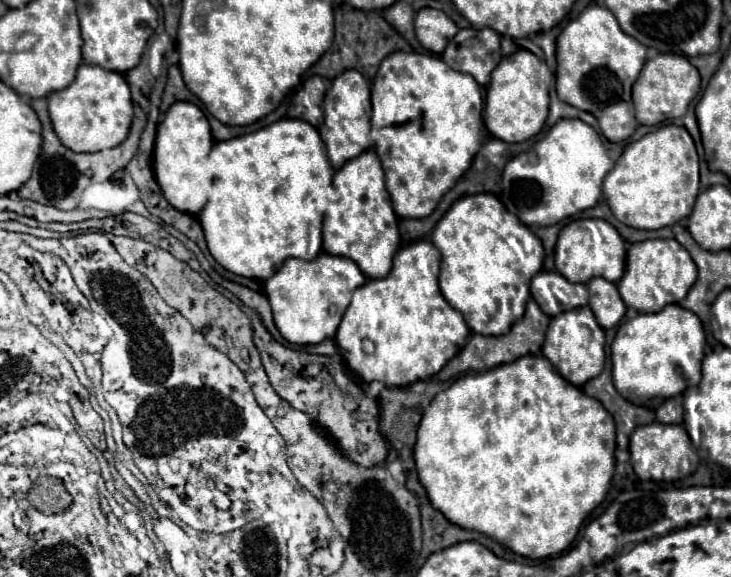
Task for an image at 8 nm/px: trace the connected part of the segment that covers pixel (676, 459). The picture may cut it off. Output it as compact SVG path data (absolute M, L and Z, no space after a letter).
M652 422L646 426L638 426L630 438L630 454L632 467L642 480L678 480L692 474L698 466L698 454L690 446L690 436L684 426L678 424L660 424Z

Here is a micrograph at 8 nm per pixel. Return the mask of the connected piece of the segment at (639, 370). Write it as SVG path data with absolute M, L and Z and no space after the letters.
M668 304L656 314L638 314L624 322L610 346L612 378L618 394L626 400L634 398L670 398L700 382L700 362L704 356L704 328L700 318L690 310Z

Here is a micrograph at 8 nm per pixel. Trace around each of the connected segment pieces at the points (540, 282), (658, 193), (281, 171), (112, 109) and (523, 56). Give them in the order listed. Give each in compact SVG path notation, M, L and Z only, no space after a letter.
M538 272L532 278L530 294L548 316L588 304L588 288L584 284L568 282L558 272Z
M668 124L626 146L616 166L606 174L602 193L612 214L622 224L658 230L688 218L699 188L699 156L694 140L686 128Z
M282 118L278 122L274 122L274 124L270 124L270 126L259 129L258 132L244 134L244 136L238 136L238 138L232 138L232 140L215 142L210 152L210 161L212 166L208 170L214 176L212 178L212 194L208 198L208 204L200 212L198 220L200 220L200 226L204 230L208 250L210 250L210 254L214 256L214 260L220 266L224 266L228 272L234 272L238 276L246 276L246 278L254 278L254 280L268 280L282 266L282 262L286 258L312 260L318 254L328 254L324 250L324 246L322 246L324 224L342 224L342 216L340 216L340 210L338 210L338 204L336 204L336 190L334 190L334 176L336 176L336 172L340 168L334 169L332 164L328 162L328 154L326 154L324 149L324 142L322 142L319 131L314 126L310 126L304 120Z
M80 64L74 82L62 90L48 96L48 112L52 126L70 150L76 152L100 152L104 148L114 148L126 140L132 122L132 100L130 88L122 74L104 70L100 66Z
M516 50L514 54L502 58L500 66L492 72L492 82L486 94L484 122L486 128L504 142L522 142L538 134L548 116L548 74L542 78L542 60L530 50Z

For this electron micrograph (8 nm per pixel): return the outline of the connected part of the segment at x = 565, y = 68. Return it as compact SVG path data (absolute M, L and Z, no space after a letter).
M590 4L558 34L556 58L558 98L574 108L598 114L610 104L630 100L632 84L646 60L646 46L620 30L614 14L608 8Z

